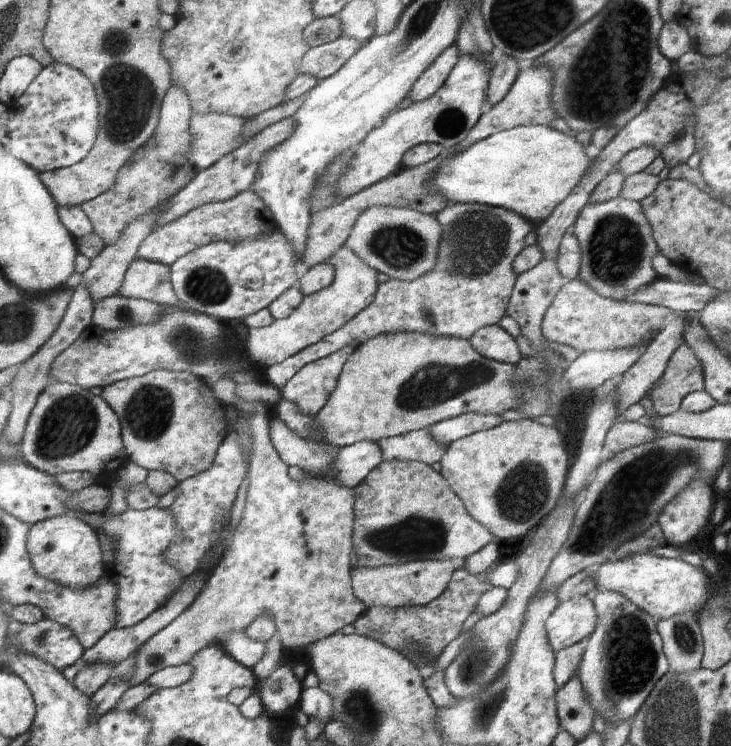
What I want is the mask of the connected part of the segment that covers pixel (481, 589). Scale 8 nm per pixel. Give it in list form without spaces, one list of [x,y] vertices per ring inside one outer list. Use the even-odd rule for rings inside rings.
[[[457,563],[446,590],[438,598],[427,605],[401,607],[374,605],[367,607],[367,610],[354,623],[355,632],[401,652],[416,668],[424,671],[425,665],[436,659],[444,647],[460,634],[462,624],[477,608],[479,598],[492,587],[487,581],[488,573],[488,571],[484,571],[472,574],[463,568],[463,563]],[[412,642],[418,644],[418,651],[407,649],[407,645]]]

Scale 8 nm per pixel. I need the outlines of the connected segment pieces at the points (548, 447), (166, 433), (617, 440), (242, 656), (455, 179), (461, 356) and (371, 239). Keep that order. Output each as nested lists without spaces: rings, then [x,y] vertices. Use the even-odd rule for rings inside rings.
[[[522,419],[518,421],[504,421],[493,429],[487,431],[480,431],[459,439],[452,441],[441,458],[441,475],[447,480],[452,492],[458,495],[458,498],[462,501],[466,512],[472,516],[474,520],[477,520],[480,524],[483,524],[494,538],[500,540],[515,540],[523,538],[528,530],[538,527],[546,517],[549,516],[560,503],[560,500],[564,498],[563,492],[565,489],[565,480],[568,470],[568,455],[564,447],[564,440],[562,435],[556,430],[554,426],[540,425],[532,419]]]
[[[154,369],[142,376],[105,386],[101,396],[119,418],[122,442],[129,461],[149,471],[169,472],[178,483],[208,470],[213,465],[218,447],[229,433],[226,406],[216,398],[213,388],[206,380],[186,371]]]
[[[615,421],[603,440],[602,452],[608,458],[620,451],[654,440],[657,432],[642,421]]]
[[[245,630],[239,633],[232,633],[222,642],[221,646],[230,657],[249,669],[259,663],[267,652],[266,644],[248,638]]]
[[[524,125],[506,129],[479,140],[444,161],[433,180],[429,181],[429,191],[438,191],[445,196],[446,201],[487,204],[505,208],[532,222],[545,221],[593,165],[595,160],[589,158],[584,150],[586,146],[578,142],[575,134],[564,133],[549,126]]]
[[[402,332],[382,333],[374,338],[368,339],[365,343],[360,343],[348,360],[343,364],[339,374],[336,388],[332,391],[326,404],[315,414],[315,426],[321,438],[324,438],[330,445],[337,448],[345,447],[363,440],[377,441],[386,437],[396,437],[418,429],[424,429],[437,422],[456,418],[466,413],[478,413],[481,415],[500,415],[505,410],[516,409],[519,404],[519,393],[523,390],[513,383],[513,375],[516,372],[516,366],[510,363],[501,363],[492,359],[483,357],[475,348],[472,348],[468,339],[453,336],[433,335],[432,333]]]
[[[376,205],[360,214],[345,243],[376,272],[412,282],[437,265],[441,236],[442,225],[436,216],[406,207]]]

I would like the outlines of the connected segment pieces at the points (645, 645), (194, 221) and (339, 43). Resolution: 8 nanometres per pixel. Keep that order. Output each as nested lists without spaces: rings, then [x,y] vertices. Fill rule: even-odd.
[[[594,588],[591,597],[597,623],[594,632],[585,640],[576,675],[589,694],[594,715],[598,713],[609,721],[631,720],[658,680],[670,673],[657,621],[614,591]]]
[[[248,190],[227,201],[200,205],[183,217],[158,227],[139,244],[137,257],[170,266],[181,256],[208,243],[255,241],[257,237],[264,237],[265,233],[276,228],[277,223],[266,203],[252,190]]]
[[[340,35],[332,42],[310,47],[302,57],[299,74],[312,75],[318,81],[338,72],[363,44],[354,37]]]

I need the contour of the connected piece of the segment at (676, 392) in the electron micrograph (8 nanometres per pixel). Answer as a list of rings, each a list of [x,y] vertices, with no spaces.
[[[684,342],[672,353],[659,386],[650,390],[650,396],[658,416],[665,417],[679,410],[680,402],[687,394],[704,388],[700,361]]]

